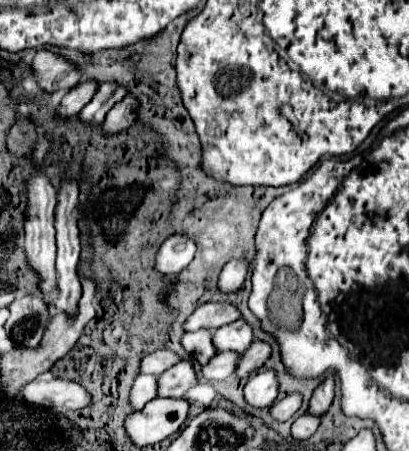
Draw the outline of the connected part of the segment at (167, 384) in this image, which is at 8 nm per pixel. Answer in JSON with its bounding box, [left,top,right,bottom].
[156,360,198,398]

